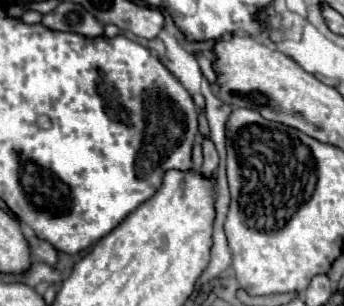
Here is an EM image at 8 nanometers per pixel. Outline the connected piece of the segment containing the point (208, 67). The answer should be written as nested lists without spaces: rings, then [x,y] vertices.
[[[200,54],[200,56],[198,56],[198,64],[200,64],[204,76],[208,78],[208,82],[216,88],[216,78],[218,78],[218,74],[216,74],[216,70],[214,70],[214,62],[212,62],[212,58]]]

